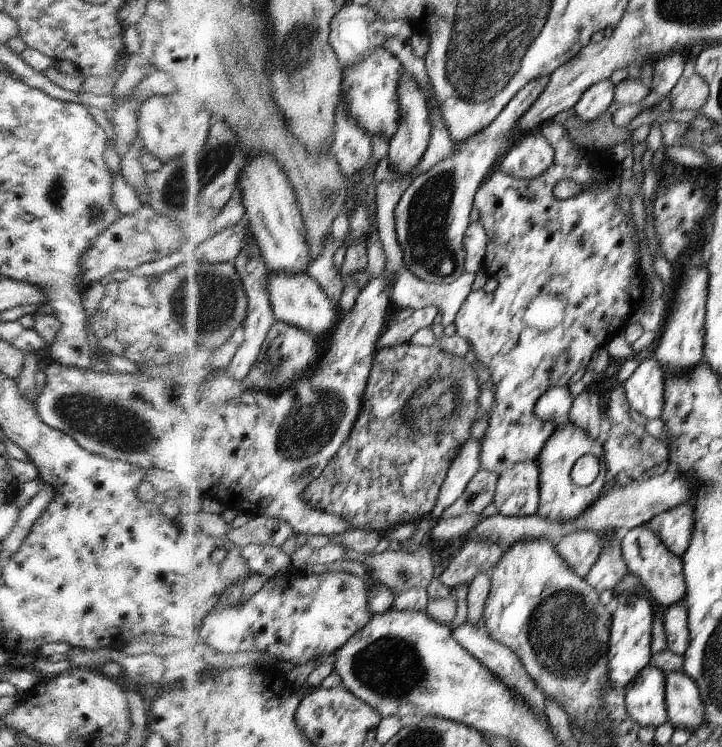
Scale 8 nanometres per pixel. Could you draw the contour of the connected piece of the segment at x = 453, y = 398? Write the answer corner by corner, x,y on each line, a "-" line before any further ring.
412,343
402,344
401,346
394,346
394,348
384,348
379,350
376,356
376,366
374,366
374,374
370,378
370,388
366,390
366,406
364,406
364,414
362,418
358,418
358,424
354,428
354,436
350,438
350,442
338,452
337,457
330,462
326,468
325,474
321,478
312,482
305,491
306,502
312,507
316,508
322,513
329,513
330,515
342,516
345,520
350,520
350,526
356,529
363,529
366,531
379,531
384,534
390,532
392,528
396,528
404,522
417,522
423,520
426,516
432,516
434,513
434,506
440,494
440,488
454,458
458,448
468,440
474,438
470,428
472,422
476,420
476,414
480,412
478,408
478,398
482,392
482,385
484,384
485,373
484,370
476,364
470,356
456,356
456,354
448,354
442,348
435,346
423,346

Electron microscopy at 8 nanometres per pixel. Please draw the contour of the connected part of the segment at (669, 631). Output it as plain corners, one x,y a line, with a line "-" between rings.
676,602
667,607
666,618
664,618
664,633
667,640
667,648
674,654
684,655
688,650
688,618
685,604

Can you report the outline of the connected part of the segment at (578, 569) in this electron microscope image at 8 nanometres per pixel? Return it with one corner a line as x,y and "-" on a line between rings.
578,530
562,537
556,548
574,574
586,579
600,556
600,538
596,532

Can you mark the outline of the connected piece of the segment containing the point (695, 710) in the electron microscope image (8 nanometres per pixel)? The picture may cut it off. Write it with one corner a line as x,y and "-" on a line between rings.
684,670
666,674
666,699
668,700
668,722
676,728
694,730
704,720
704,702
696,682

